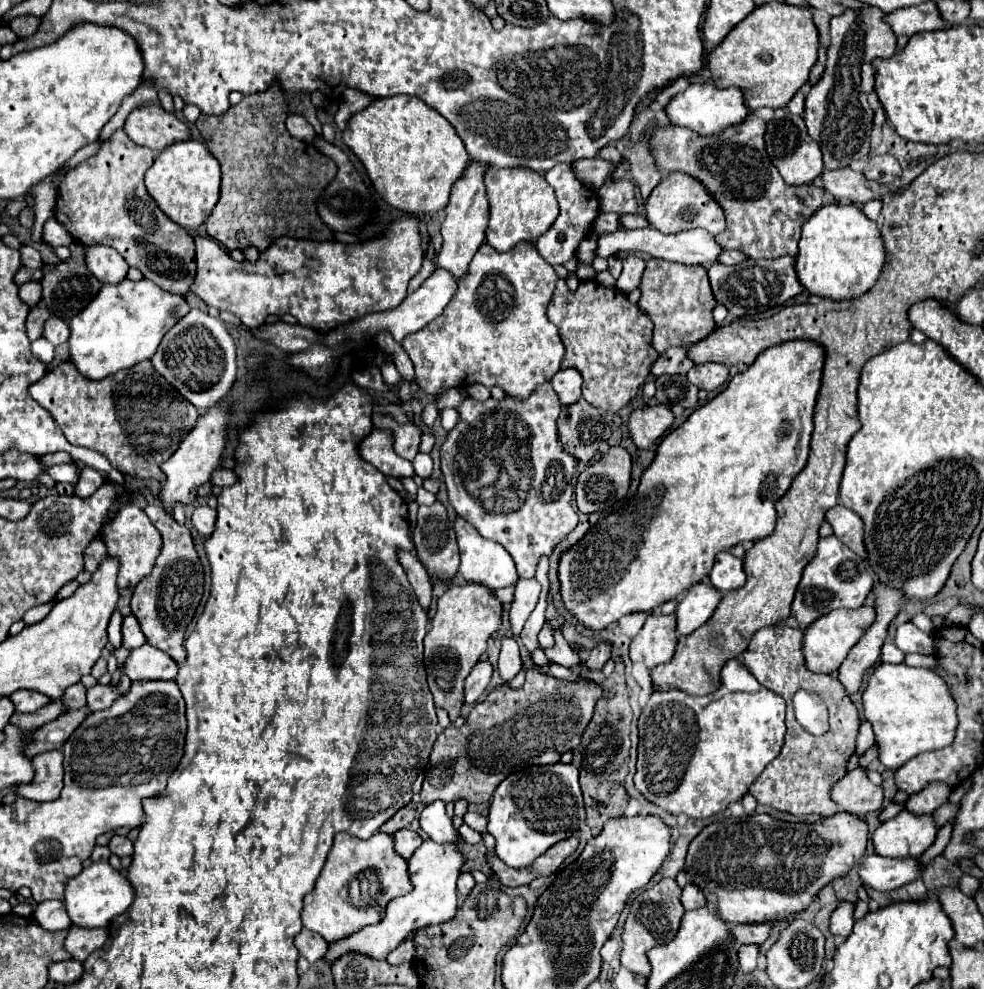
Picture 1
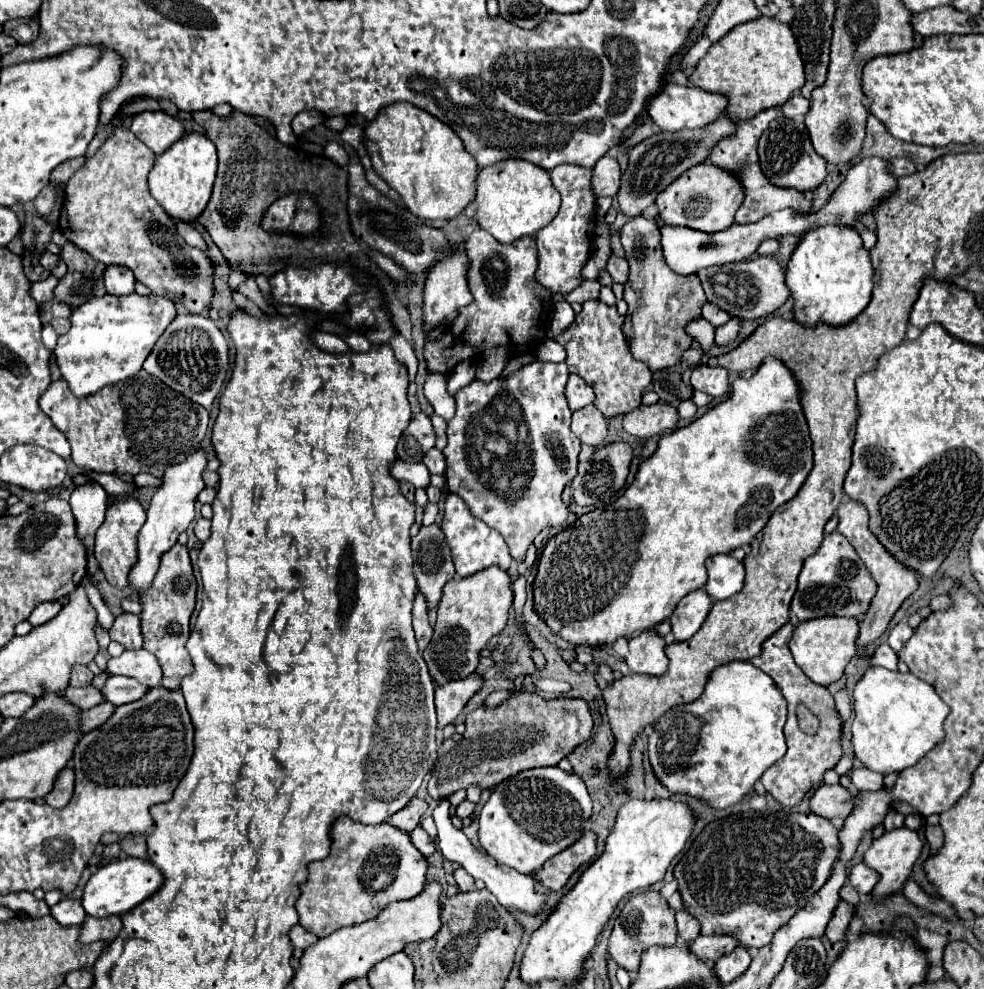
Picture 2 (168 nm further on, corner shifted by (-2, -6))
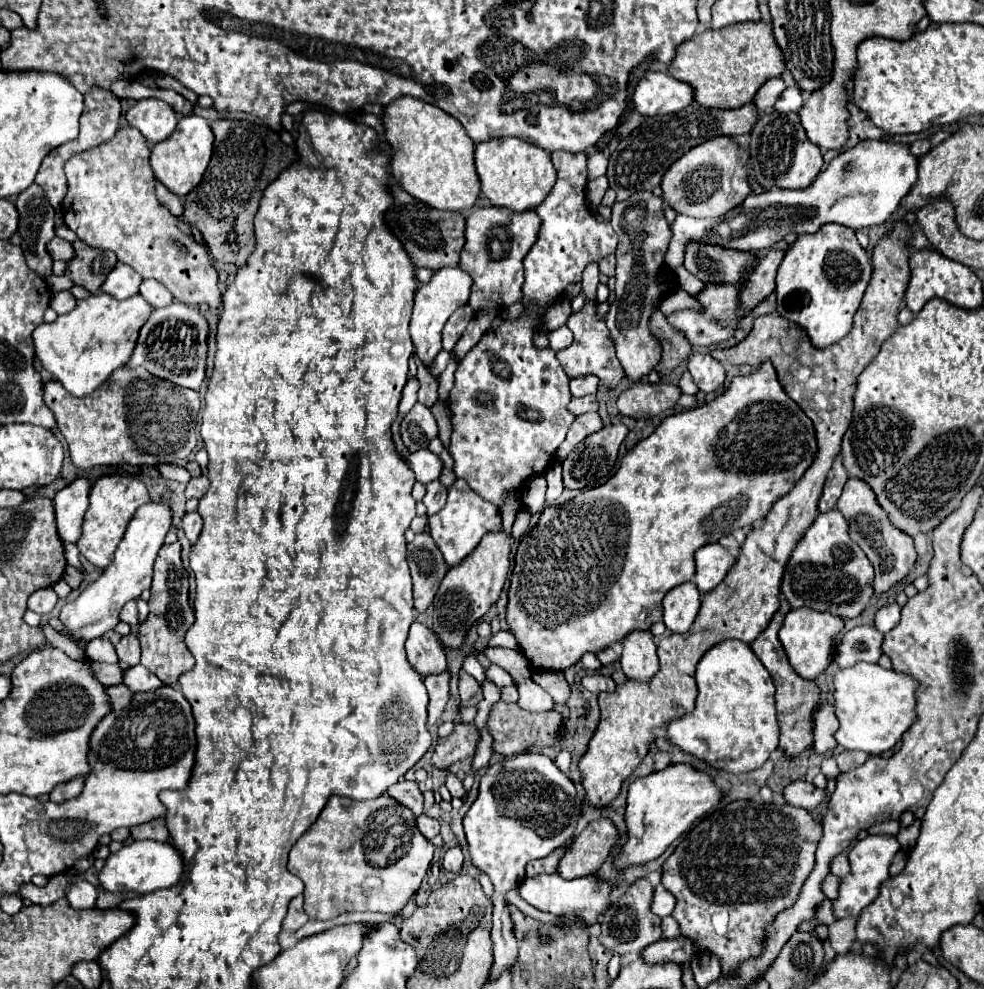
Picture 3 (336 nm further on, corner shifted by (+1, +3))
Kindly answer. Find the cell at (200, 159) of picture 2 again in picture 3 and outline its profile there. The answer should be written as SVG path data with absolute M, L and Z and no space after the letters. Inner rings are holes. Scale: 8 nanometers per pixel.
M199 115L181 117L175 131L151 149L151 167L155 177L175 195L189 195L201 181L213 153L213 131L209 123Z

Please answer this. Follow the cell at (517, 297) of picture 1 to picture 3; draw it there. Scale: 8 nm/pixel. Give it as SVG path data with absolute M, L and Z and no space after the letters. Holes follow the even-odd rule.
M493 207L477 209L467 217L465 225L465 247L461 251L459 267L471 275L473 287L469 307L477 311L495 311L511 307L523 301L523 259L537 241L541 223L535 211L527 215L507 215L507 211L495 211Z

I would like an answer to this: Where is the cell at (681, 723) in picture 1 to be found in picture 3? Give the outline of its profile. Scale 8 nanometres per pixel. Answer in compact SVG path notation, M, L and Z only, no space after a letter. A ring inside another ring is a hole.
M731 641L717 643L717 647L709 649L703 659L697 663L695 673L699 695L695 699L695 709L679 719L673 719L667 723L667 741L673 747L679 747L683 753L693 755L695 759L707 763L709 767L717 771L727 771L733 775L747 773L759 769L773 749L779 745L779 725L775 715L775 685L769 675L769 671L763 667L763 663L753 655L751 647L743 641Z

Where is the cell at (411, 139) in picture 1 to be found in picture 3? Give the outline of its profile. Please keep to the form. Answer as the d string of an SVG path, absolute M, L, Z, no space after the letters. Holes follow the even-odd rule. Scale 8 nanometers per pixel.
M399 97L391 105L385 105L383 115L381 115L383 127L385 127L385 137L387 143L393 149L391 155L391 177L415 199L427 203L433 209L439 211L469 211L473 203L479 197L479 177L475 175L475 165L473 165L473 151L475 143L473 139L465 133L463 125L447 115L443 109L433 107L429 103L423 103L421 99L415 97Z

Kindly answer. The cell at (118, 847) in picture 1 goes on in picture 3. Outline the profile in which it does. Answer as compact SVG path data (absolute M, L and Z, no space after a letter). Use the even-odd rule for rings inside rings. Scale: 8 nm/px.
M153 819L151 823L143 823L143 825L137 825L137 827L131 827L131 837L135 841L141 841L141 839L169 841L169 833L165 829L165 821L163 819Z

